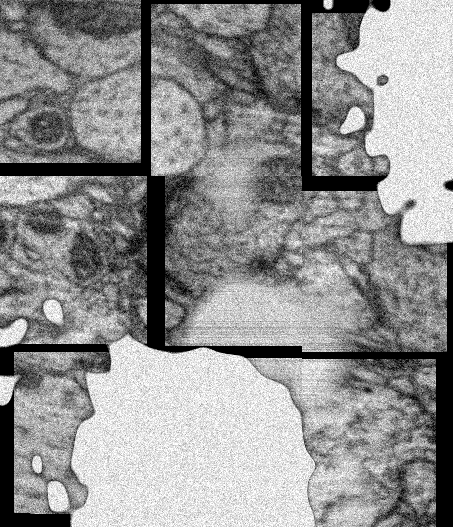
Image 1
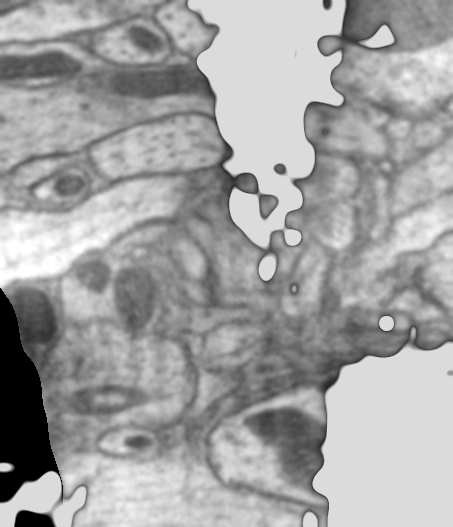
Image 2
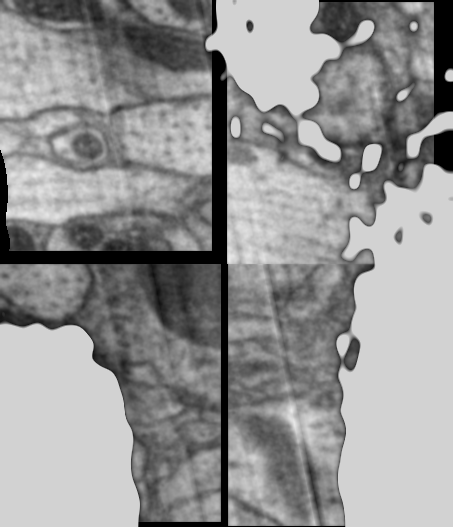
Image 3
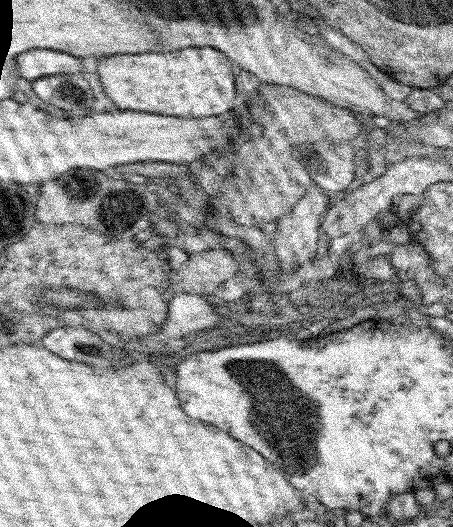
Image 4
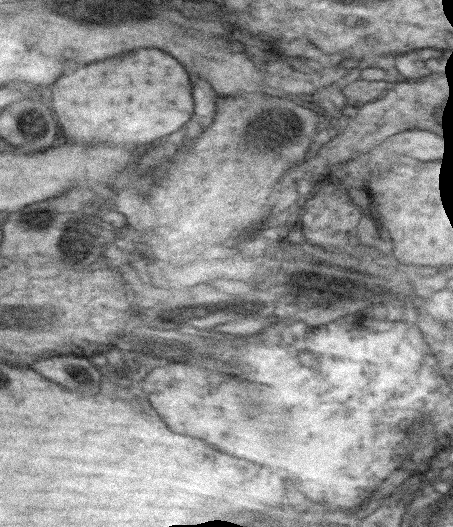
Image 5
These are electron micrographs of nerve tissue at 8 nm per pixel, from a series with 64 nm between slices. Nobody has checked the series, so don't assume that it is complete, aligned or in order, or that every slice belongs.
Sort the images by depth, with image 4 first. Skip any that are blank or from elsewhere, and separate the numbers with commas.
4, 2, 3, 5, 1

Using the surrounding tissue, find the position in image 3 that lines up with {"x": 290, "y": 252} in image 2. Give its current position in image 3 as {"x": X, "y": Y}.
{"x": 305, "y": 267}

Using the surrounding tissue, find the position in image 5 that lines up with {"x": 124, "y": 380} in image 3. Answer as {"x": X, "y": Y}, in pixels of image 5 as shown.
{"x": 282, "y": 56}

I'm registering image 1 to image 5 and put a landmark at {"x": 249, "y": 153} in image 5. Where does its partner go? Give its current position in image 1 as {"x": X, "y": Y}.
{"x": 264, "y": 193}

